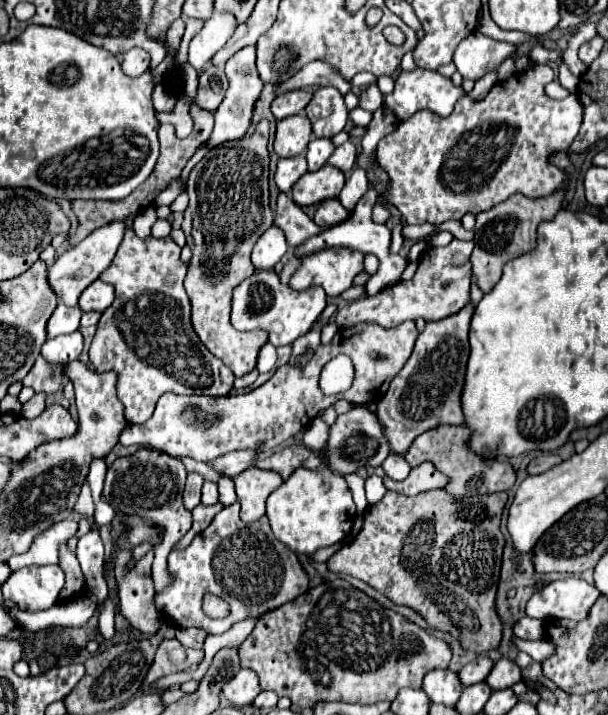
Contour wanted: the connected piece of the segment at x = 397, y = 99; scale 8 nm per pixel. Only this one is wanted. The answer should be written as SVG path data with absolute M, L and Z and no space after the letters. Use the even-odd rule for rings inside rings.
M401 70L399 78L395 80L395 90L393 94L385 96L385 106L389 110L393 110L397 114L399 120L407 120L411 118L417 110L429 108L439 116L449 116L453 112L455 102L463 96L463 88L453 86L453 82L445 76L441 76L439 72L431 72L431 70L413 70L413 72L405 72Z

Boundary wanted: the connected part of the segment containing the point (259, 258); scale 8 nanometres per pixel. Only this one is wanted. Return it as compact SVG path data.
M273 224L255 244L253 248L253 254L251 254L251 260L255 264L257 270L265 268L265 270L271 270L279 260L281 256L287 252L287 242L285 242L285 234L281 230L277 230L277 226Z

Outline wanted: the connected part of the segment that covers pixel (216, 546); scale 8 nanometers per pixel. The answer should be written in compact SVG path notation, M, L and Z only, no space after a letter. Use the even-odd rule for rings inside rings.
M237 502L225 506L187 548L171 550L167 570L171 574L171 582L153 598L157 612L165 614L165 618L169 618L177 628L195 626L207 634L223 634L235 622L257 618L309 590L309 576L301 568L295 552L287 550L287 546L273 536L267 516L245 524L239 518ZM205 594L223 598L231 608L229 616L221 620L207 618L201 608Z

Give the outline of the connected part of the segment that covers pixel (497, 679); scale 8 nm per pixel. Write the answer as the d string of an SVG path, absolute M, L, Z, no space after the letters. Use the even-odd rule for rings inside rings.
M501 658L499 662L495 662L495 666L485 682L491 686L491 690L501 690L501 688L513 686L519 680L521 680L521 668L513 660Z

